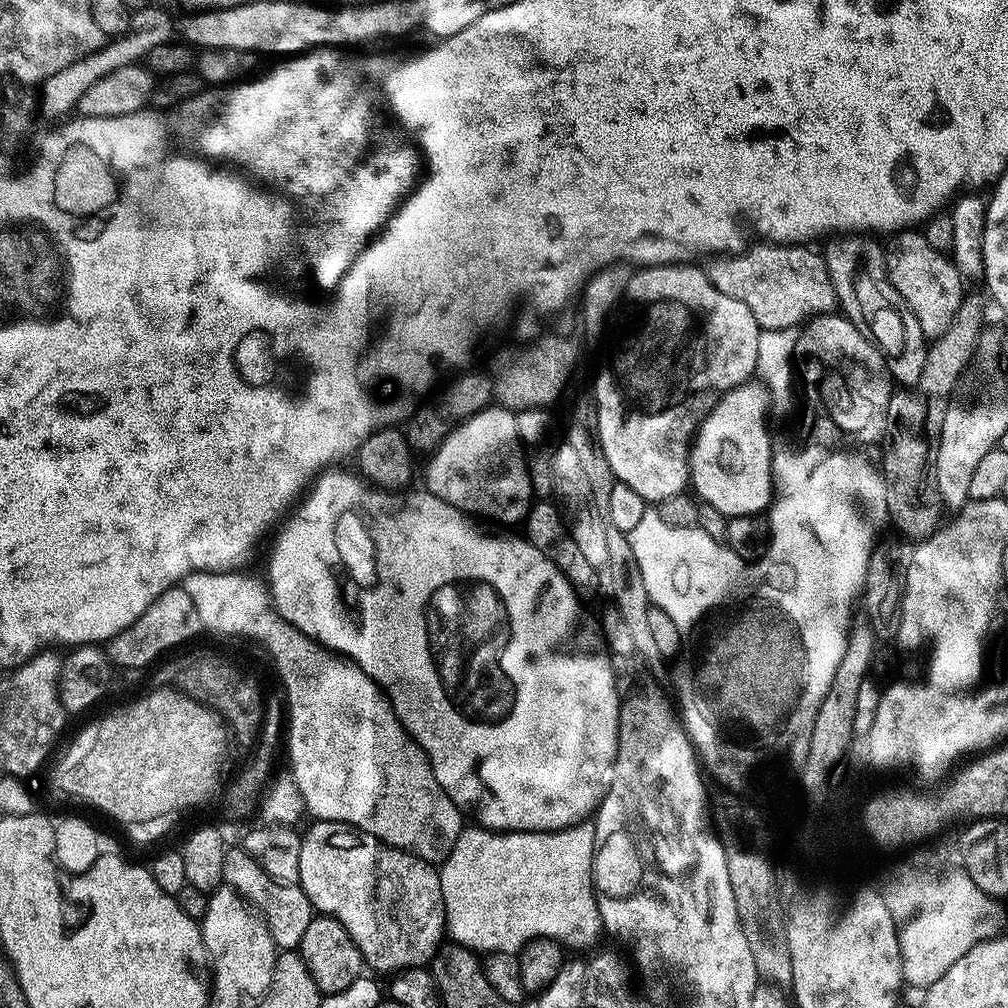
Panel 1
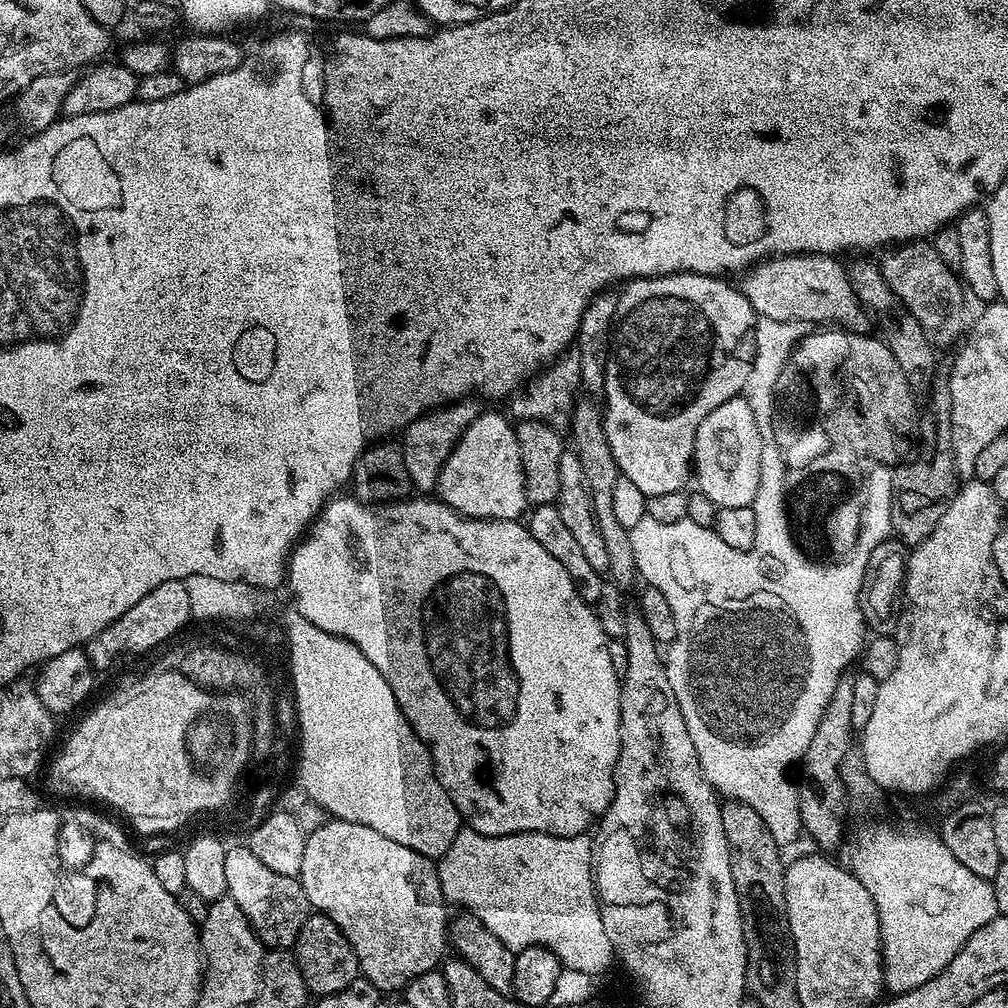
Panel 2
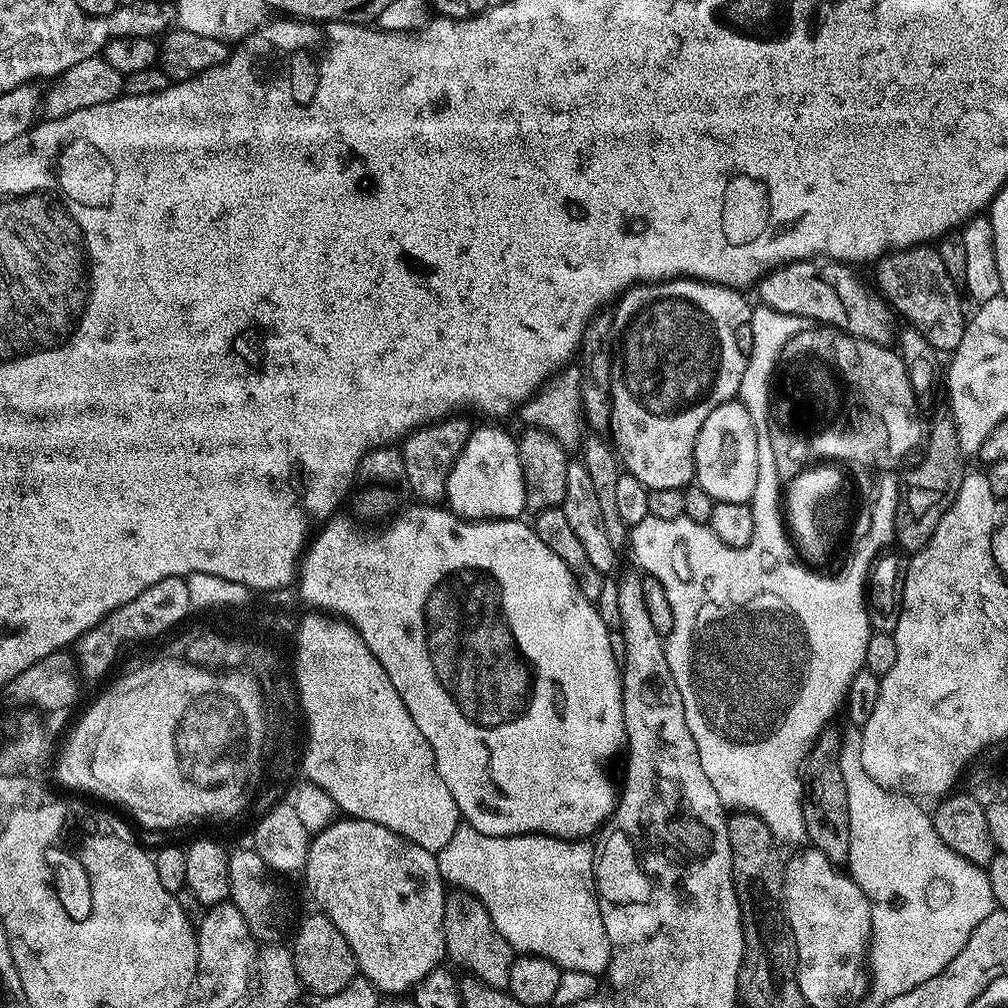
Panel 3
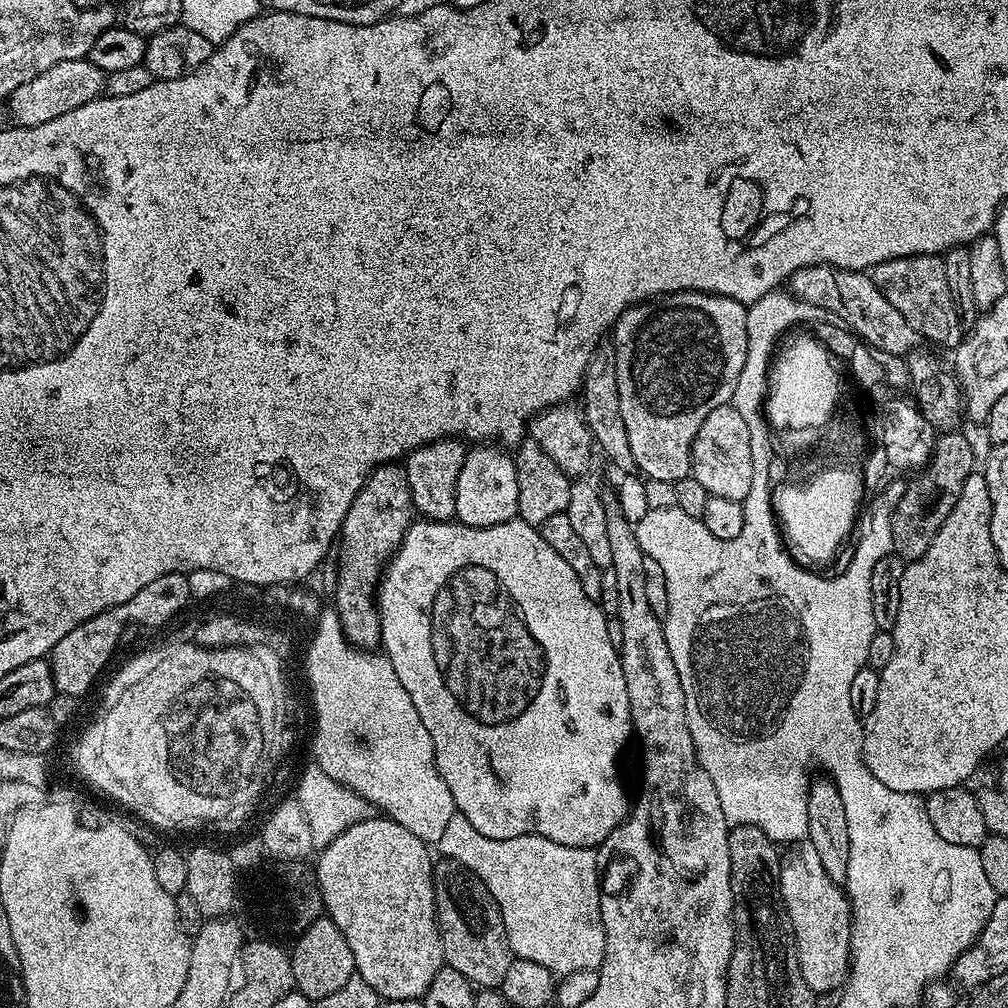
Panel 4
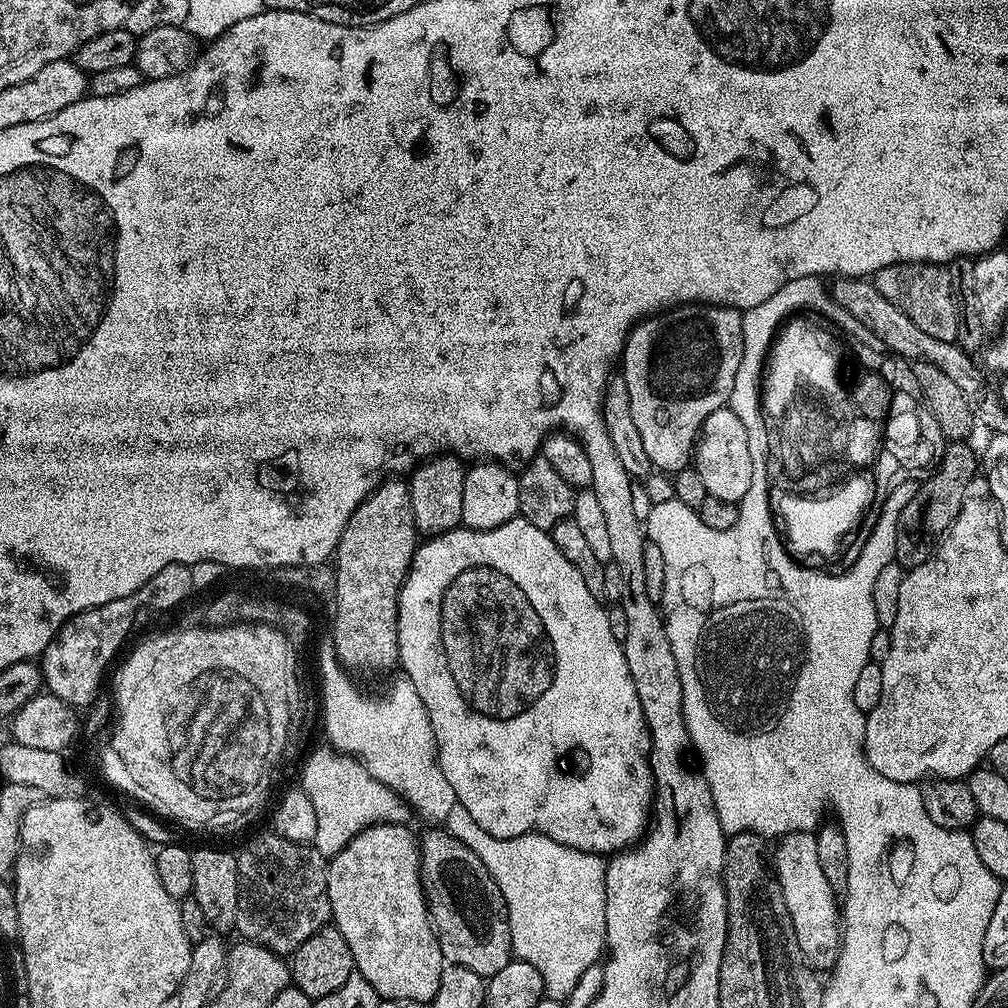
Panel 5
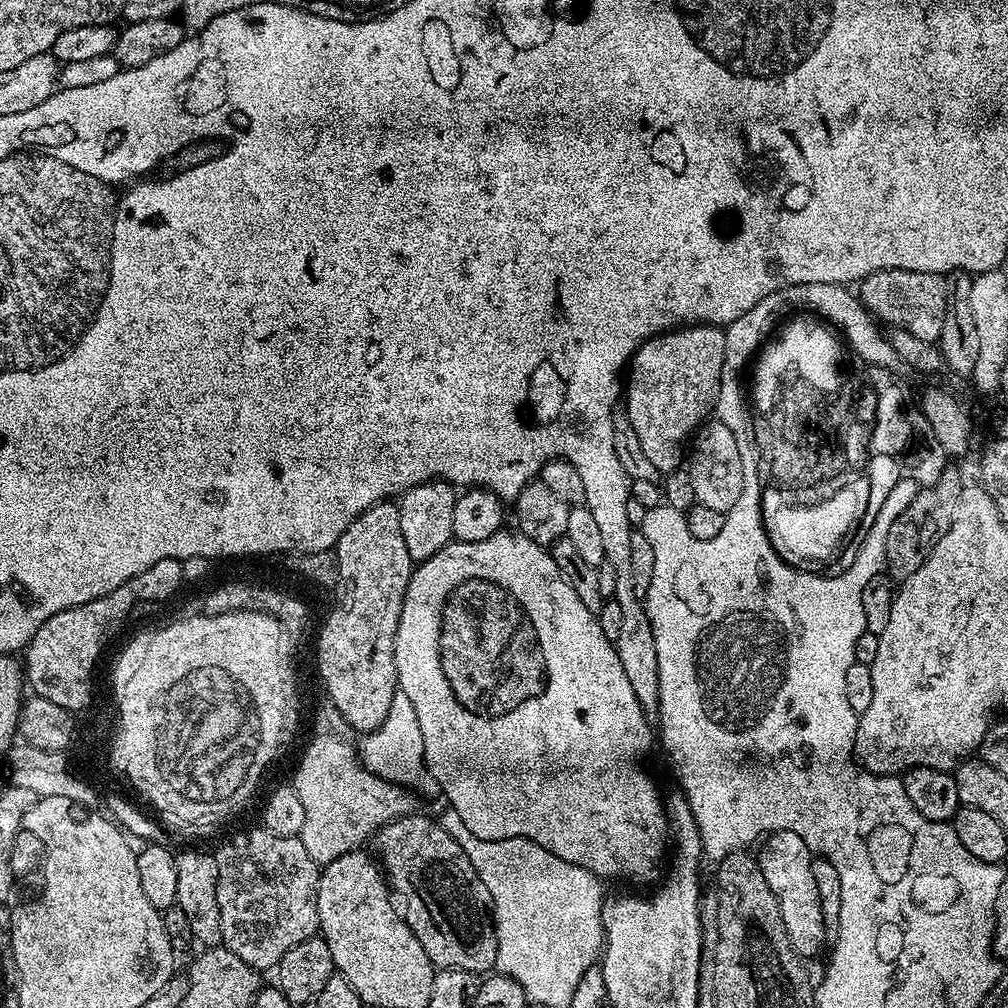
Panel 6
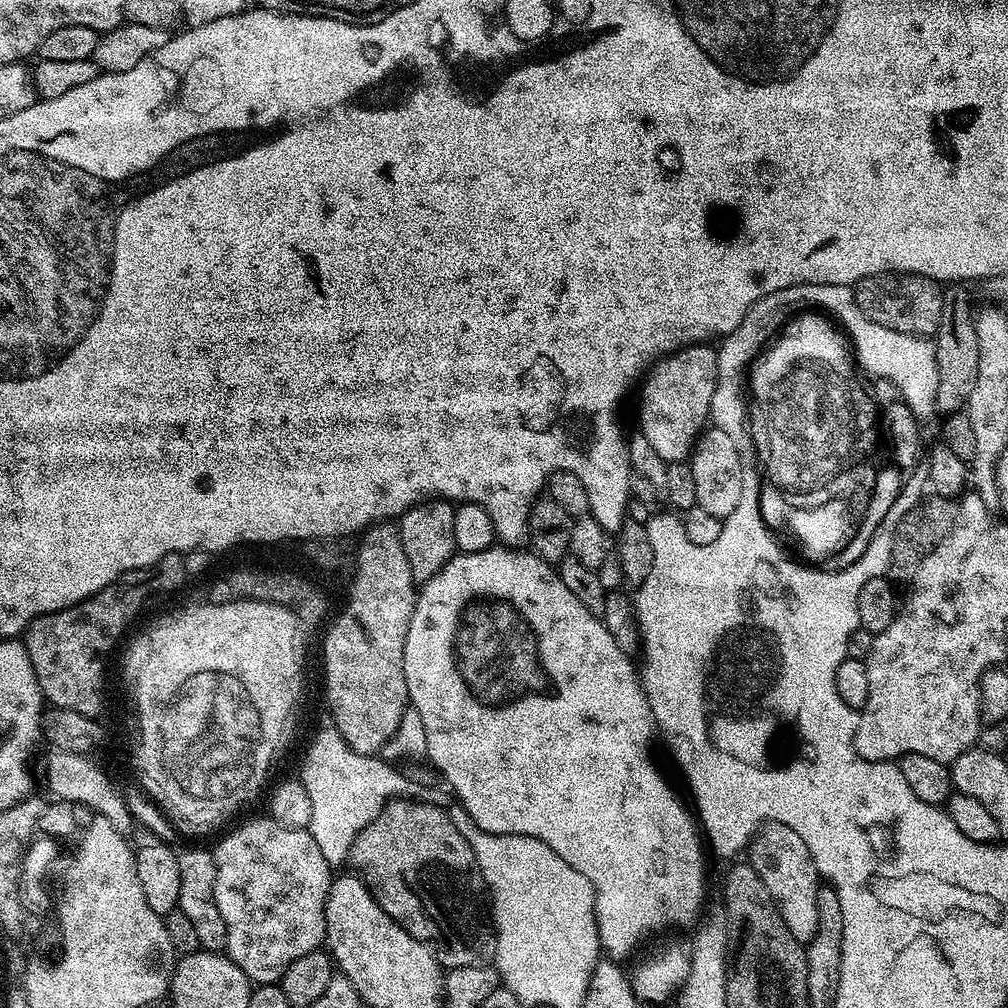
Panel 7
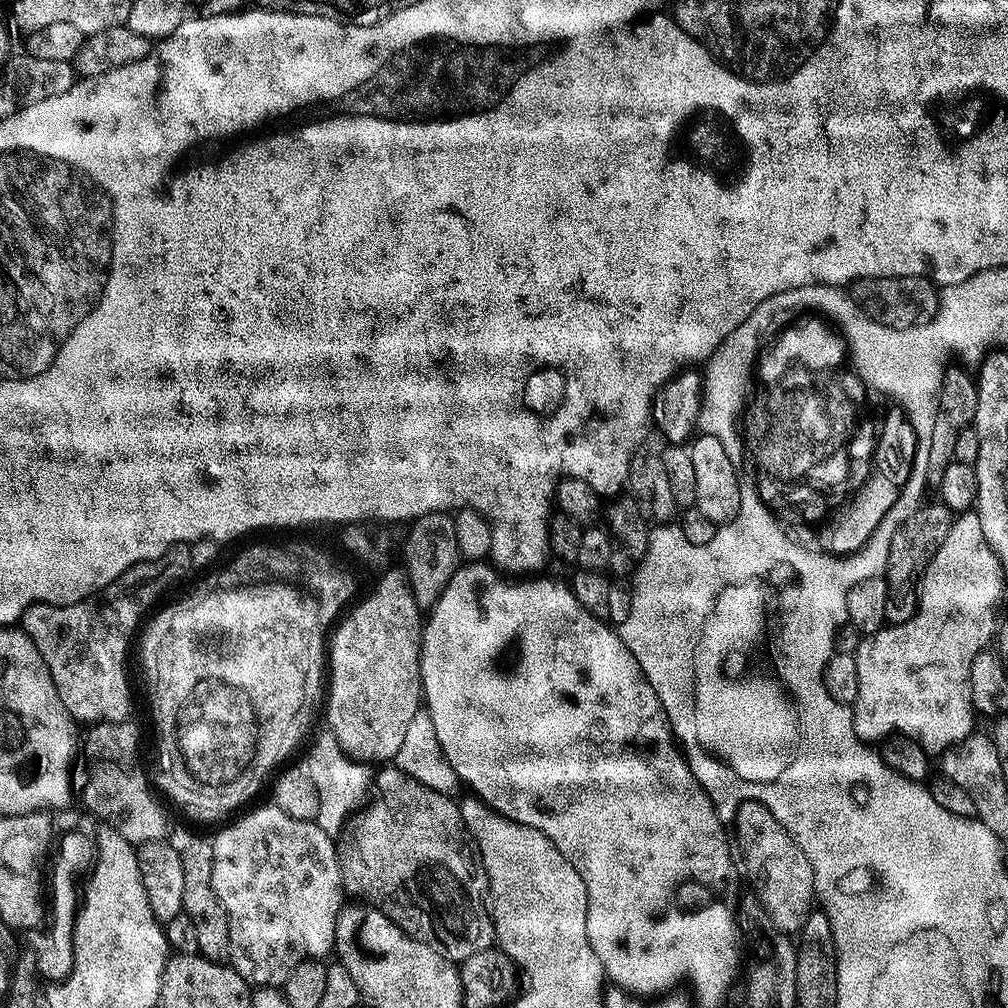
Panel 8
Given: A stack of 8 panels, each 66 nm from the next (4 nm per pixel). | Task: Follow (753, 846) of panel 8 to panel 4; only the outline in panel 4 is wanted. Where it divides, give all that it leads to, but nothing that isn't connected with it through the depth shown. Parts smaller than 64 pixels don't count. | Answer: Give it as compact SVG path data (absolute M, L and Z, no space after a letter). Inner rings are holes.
M806 838L787 845L781 855L780 893L786 910L792 916L800 949L802 978L808 980L814 993L819 993L820 988L832 993L843 989L852 958L852 902L847 891L835 884L830 874L826 874L814 846Z

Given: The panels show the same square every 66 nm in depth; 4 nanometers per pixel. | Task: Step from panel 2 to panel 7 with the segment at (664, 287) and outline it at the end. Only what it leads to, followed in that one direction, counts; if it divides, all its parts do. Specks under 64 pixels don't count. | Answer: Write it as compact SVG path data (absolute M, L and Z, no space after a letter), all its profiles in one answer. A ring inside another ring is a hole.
M702 343L690 344L663 356L643 377L638 388L640 432L653 454L664 460L665 465L679 464L691 457L702 429L710 420L717 374L716 348Z

